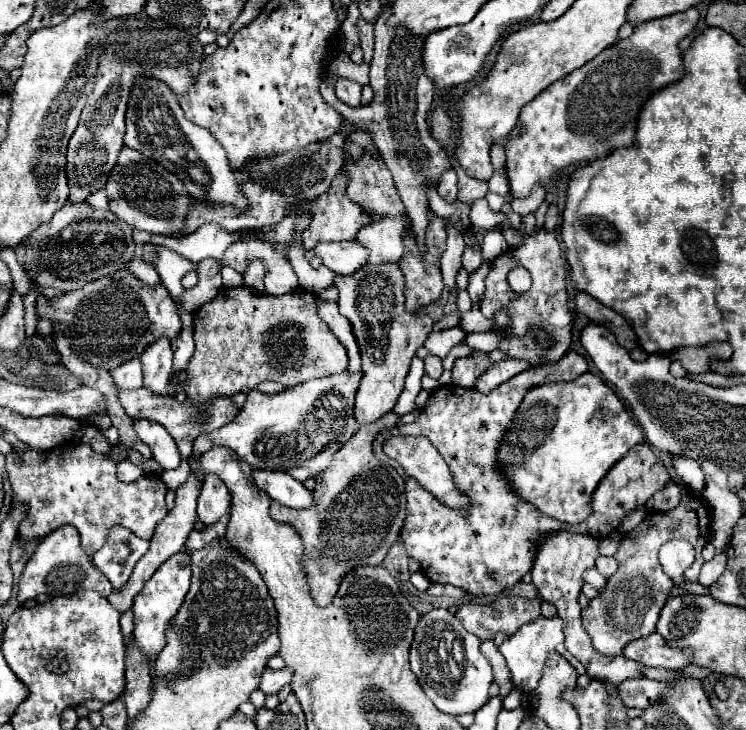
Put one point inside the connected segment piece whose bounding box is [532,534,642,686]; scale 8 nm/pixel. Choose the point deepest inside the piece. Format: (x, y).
(557, 573)

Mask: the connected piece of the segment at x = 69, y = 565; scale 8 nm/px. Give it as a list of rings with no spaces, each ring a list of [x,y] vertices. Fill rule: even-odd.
[[[70,524],[60,526],[60,528],[56,528],[54,532],[50,532],[48,536],[42,538],[42,542],[38,544],[36,552],[32,554],[32,558],[28,560],[28,564],[22,572],[20,586],[18,586],[18,602],[24,604],[26,600],[36,598],[38,594],[46,594],[46,590],[52,590],[52,578],[84,578],[80,588],[94,588],[100,594],[110,594],[112,592],[110,580],[102,576],[102,572],[94,566],[92,558],[82,550],[80,536],[76,532],[76,528],[70,526]]]

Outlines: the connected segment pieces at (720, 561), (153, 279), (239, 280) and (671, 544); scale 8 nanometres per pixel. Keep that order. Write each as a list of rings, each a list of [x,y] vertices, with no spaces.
[[[718,550],[716,556],[710,560],[710,562],[704,562],[702,570],[700,570],[700,576],[698,576],[698,582],[702,586],[710,586],[716,582],[716,578],[722,574],[722,570],[726,568],[726,552],[724,550]]]
[[[132,259],[130,266],[128,266],[128,270],[148,285],[161,283],[161,279],[157,271],[153,266],[145,263],[142,259]]]
[[[222,266],[221,276],[223,286],[226,288],[239,287],[243,285],[243,276],[228,266]]]
[[[672,538],[660,548],[660,564],[664,572],[674,580],[676,586],[684,582],[684,570],[694,562],[694,548],[688,540]]]

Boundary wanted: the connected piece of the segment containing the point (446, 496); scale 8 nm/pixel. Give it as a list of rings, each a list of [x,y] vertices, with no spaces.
[[[392,436],[384,442],[384,452],[394,458],[408,476],[416,478],[428,492],[432,492],[436,498],[440,498],[444,504],[452,508],[462,508],[468,504],[468,498],[456,490],[456,484],[452,480],[452,474],[448,472],[448,464],[444,464],[444,458],[440,452],[432,446],[430,440],[424,438],[414,438],[414,436]]]

